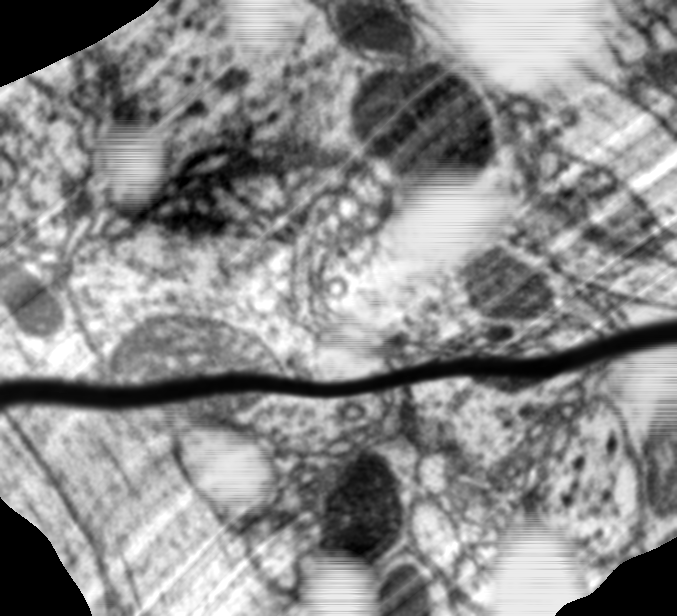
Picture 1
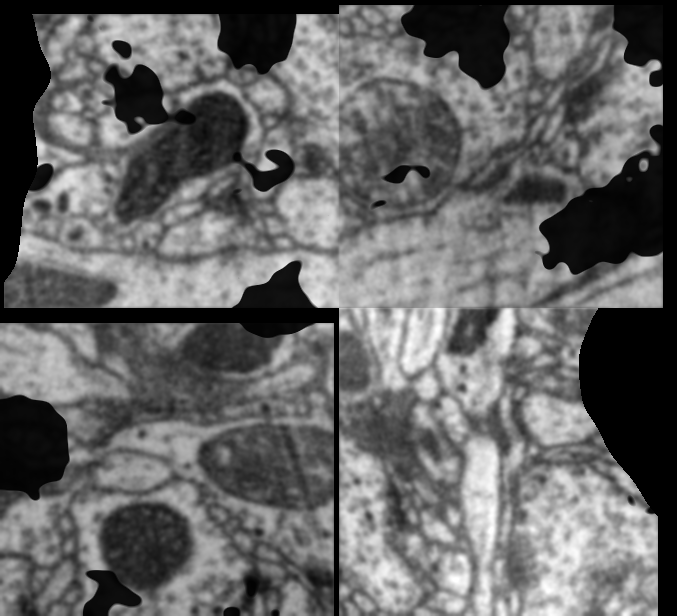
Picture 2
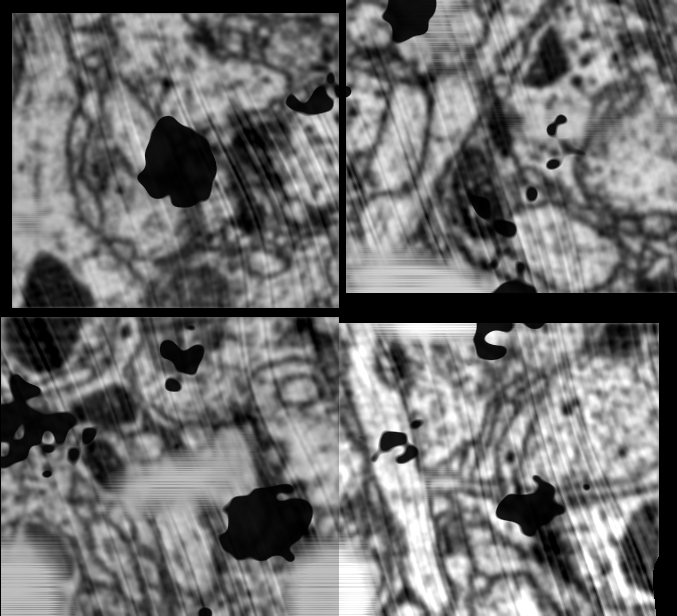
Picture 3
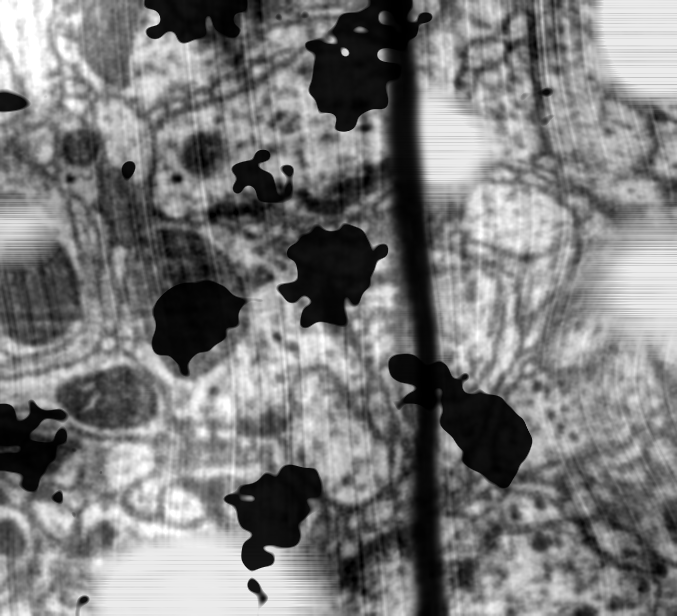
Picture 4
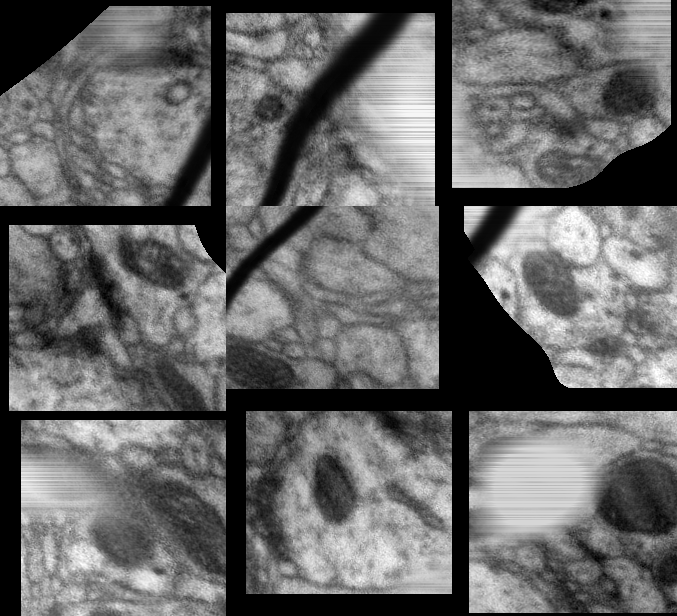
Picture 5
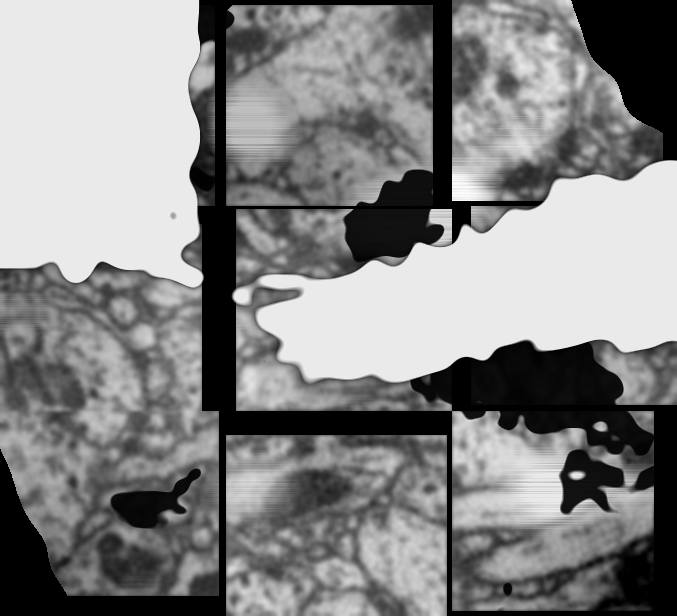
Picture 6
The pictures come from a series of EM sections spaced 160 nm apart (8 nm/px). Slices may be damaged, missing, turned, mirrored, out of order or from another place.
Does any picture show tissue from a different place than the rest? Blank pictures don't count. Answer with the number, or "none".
5

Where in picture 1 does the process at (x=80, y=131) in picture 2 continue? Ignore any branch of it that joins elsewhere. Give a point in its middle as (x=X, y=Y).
(x=481, y=589)

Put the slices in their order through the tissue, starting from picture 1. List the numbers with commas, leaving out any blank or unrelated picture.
1, 2, 4, 3, 6

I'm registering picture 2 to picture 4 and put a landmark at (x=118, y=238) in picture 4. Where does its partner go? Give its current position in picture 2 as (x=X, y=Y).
(x=205, y=430)

